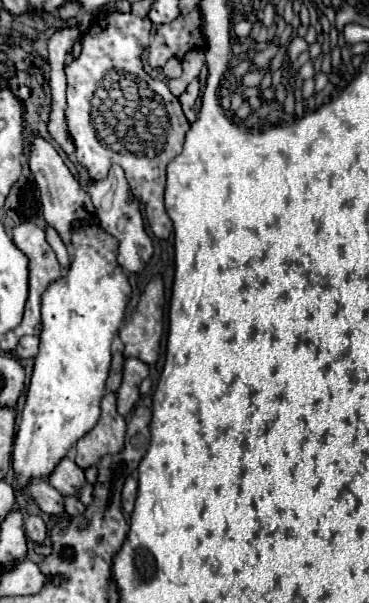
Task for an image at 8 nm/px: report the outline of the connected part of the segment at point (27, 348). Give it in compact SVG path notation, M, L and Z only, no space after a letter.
M23 336L17 346L17 354L21 358L37 356L37 350L39 350L39 336Z

